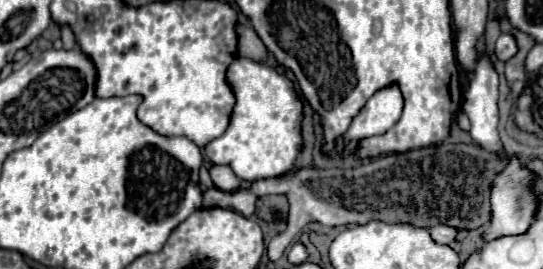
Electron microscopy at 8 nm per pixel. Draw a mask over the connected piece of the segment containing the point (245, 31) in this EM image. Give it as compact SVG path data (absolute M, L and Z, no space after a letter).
M242 23L236 27L236 31L238 31L238 53L246 59L266 63L268 51L266 51L266 45L262 43L262 39L258 39L256 31L250 25L242 25Z

